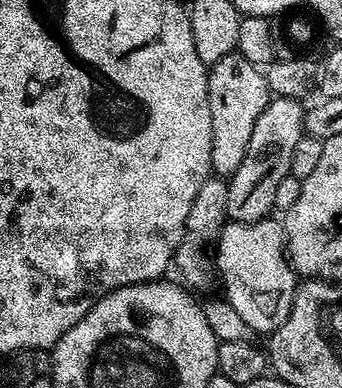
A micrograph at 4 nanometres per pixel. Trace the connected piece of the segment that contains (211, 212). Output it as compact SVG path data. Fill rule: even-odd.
M215 174L209 175L194 198L194 206L190 206L190 214L184 223L184 237L181 238L174 257L174 268L180 271L179 279L183 287L193 293L201 294L215 284L217 287L218 273L210 249L220 239L220 232L228 219L228 180Z

